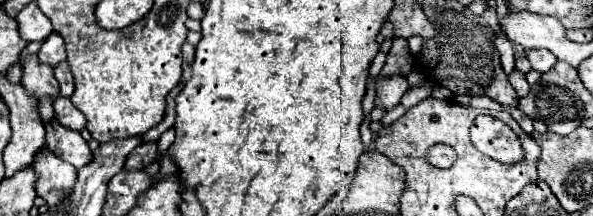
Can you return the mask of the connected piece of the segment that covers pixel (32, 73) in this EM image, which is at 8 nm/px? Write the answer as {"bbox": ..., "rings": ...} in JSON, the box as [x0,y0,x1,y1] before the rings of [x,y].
{"bbox":[22,55,60,101],"rings":[[[36,55],[26,57],[24,65],[24,75],[22,75],[22,87],[36,97],[38,101],[42,97],[50,97],[50,99],[58,99],[60,97],[60,85],[54,77],[54,69],[50,65],[42,65]]]}

